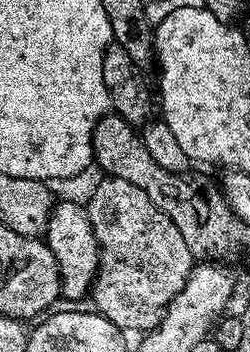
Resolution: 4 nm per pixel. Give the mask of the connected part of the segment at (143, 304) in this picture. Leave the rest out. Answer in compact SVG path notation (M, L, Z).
M139 203L139 217L135 213L133 217L95 217L94 234L99 247L99 272L92 285L91 300L95 303L96 312L124 332L150 332L163 317L168 303L185 287L195 266L195 258L186 246L181 231L165 213L159 215L149 203Z

